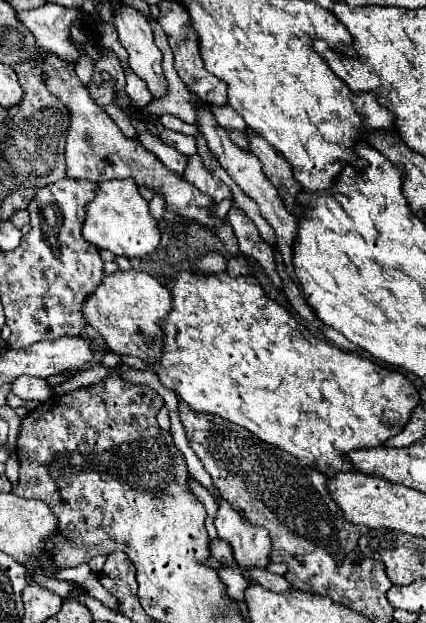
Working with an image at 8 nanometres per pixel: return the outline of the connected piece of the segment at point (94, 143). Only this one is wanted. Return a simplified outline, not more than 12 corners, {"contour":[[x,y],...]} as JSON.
{"contour":[[36,50],[70,110],[66,176],[134,178],[216,232],[216,202],[168,170],[90,98],[74,64]]}

